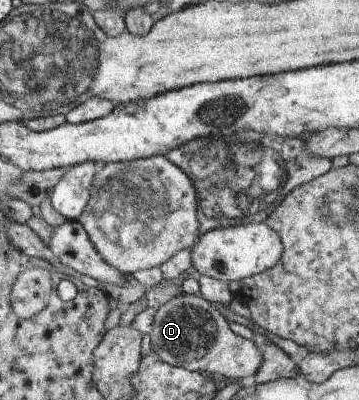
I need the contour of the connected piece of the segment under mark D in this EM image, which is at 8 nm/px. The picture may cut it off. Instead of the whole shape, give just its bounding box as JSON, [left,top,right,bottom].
[132,294,264,379]

